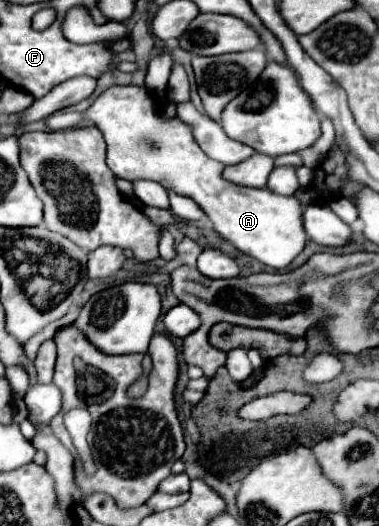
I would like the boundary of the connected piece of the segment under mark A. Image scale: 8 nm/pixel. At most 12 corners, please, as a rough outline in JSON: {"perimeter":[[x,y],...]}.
{"perimeter":[[113,85],[87,117],[107,165],[191,197],[241,253],[285,269],[303,207],[221,177],[145,87]]}

